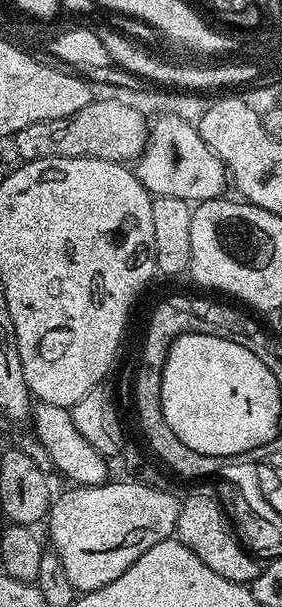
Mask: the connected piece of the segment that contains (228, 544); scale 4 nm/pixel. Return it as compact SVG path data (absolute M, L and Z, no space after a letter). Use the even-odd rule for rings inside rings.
M193 492L189 497L181 500L181 509L177 519L176 539L196 554L219 578L227 578L236 584L252 585L253 579L261 572L262 565L256 564L244 544L233 531L227 513L218 497L209 492Z

